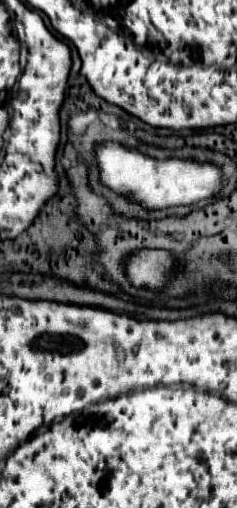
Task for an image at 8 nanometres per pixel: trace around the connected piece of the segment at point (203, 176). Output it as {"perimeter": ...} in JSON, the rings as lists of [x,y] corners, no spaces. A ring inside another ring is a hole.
{"perimeter":[[[103,143],[97,147],[97,161],[101,169],[101,181],[123,193],[131,195],[135,201],[143,203],[147,209],[165,209],[173,205],[191,205],[201,199],[211,199],[221,189],[221,169],[217,165],[199,165],[193,161],[167,159],[155,161],[139,151],[125,149],[119,143]]]}

